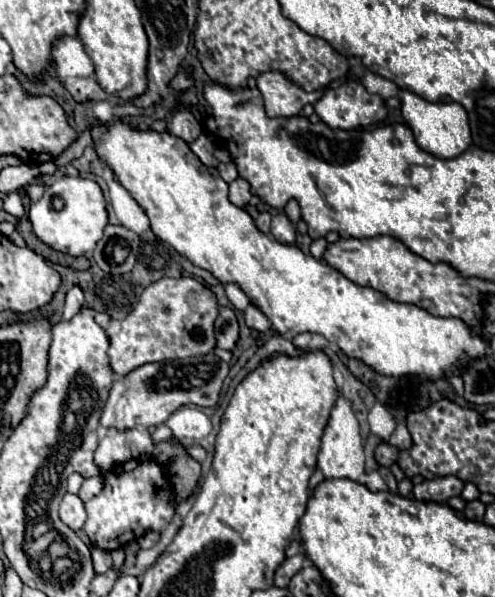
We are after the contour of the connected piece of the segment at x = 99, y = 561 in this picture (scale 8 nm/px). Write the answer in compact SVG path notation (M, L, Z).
M92 548L92 560L94 560L94 570L96 574L104 574L112 566L112 556L108 550Z

